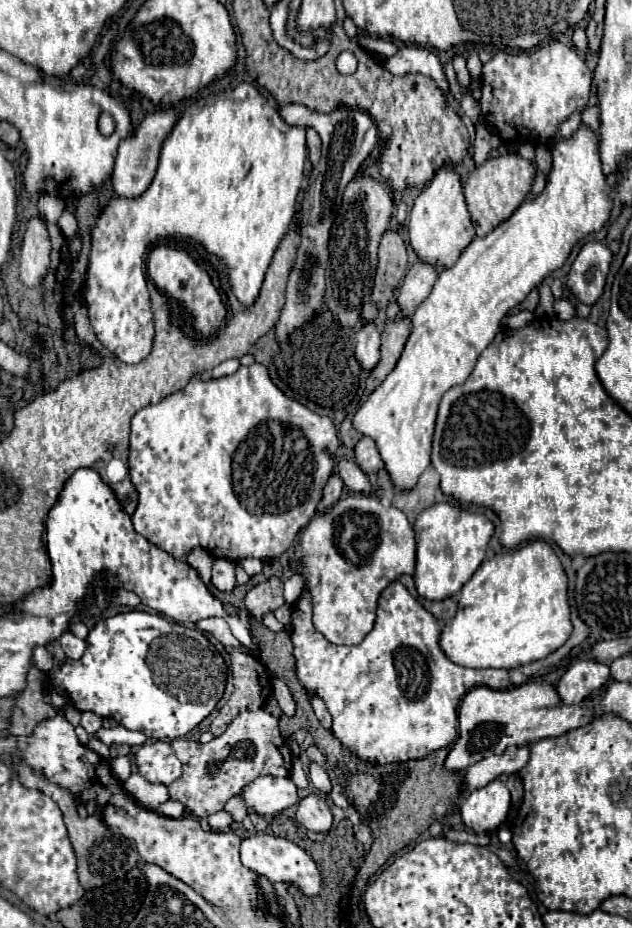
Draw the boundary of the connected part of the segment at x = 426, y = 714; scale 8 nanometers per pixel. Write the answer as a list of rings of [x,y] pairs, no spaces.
[[[392,581],[378,599],[378,613],[374,621],[374,629],[364,637],[358,645],[334,645],[318,633],[312,625],[312,605],[310,593],[304,589],[296,607],[292,611],[292,643],[294,643],[294,659],[296,659],[296,677],[306,689],[310,697],[320,697],[334,723],[332,731],[354,751],[360,759],[368,759],[372,763],[404,763],[410,759],[422,759],[428,753],[454,743],[458,735],[458,707],[462,697],[480,685],[492,689],[508,689],[508,669],[470,669],[452,663],[440,649],[440,621],[426,611],[416,597],[400,583]]]

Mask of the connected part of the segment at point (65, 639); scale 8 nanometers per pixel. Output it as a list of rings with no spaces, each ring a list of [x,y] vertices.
[[[64,633],[60,637],[60,645],[62,645],[62,651],[66,655],[70,655],[70,659],[80,659],[82,653],[84,653],[84,649],[86,649],[86,641],[74,637],[72,633]]]

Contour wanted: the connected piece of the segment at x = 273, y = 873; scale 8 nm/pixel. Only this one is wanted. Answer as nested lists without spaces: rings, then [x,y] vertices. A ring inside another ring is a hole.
[[[266,833],[246,837],[246,839],[242,839],[240,855],[242,855],[244,867],[270,879],[272,883],[294,883],[308,897],[314,897],[320,893],[320,873],[316,869],[316,863],[312,861],[312,857],[304,849],[300,849],[296,843],[292,843],[284,837],[266,835]]]

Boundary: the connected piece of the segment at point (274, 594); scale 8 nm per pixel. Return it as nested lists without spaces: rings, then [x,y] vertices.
[[[270,577],[268,581],[258,583],[248,591],[244,605],[258,621],[262,621],[264,613],[276,611],[280,605],[284,605],[282,591],[284,591],[284,583],[278,577]]]

